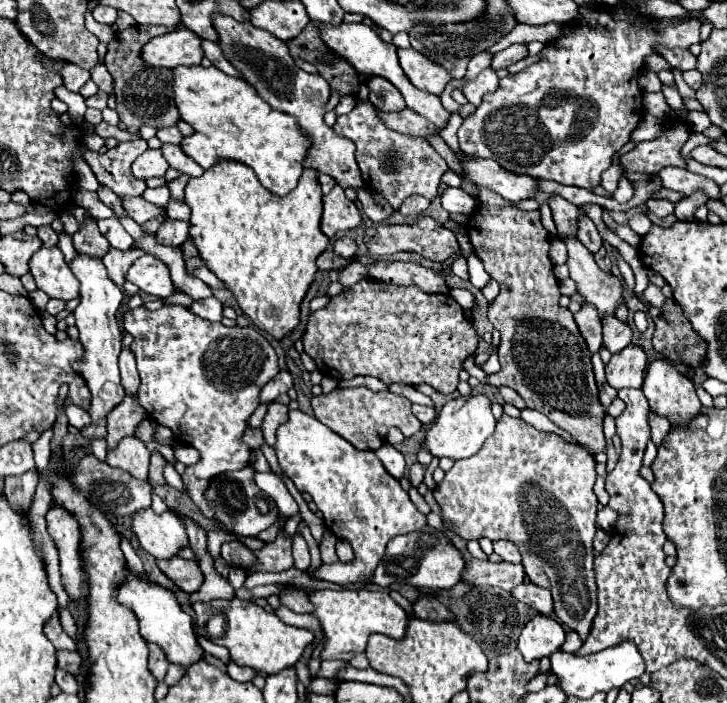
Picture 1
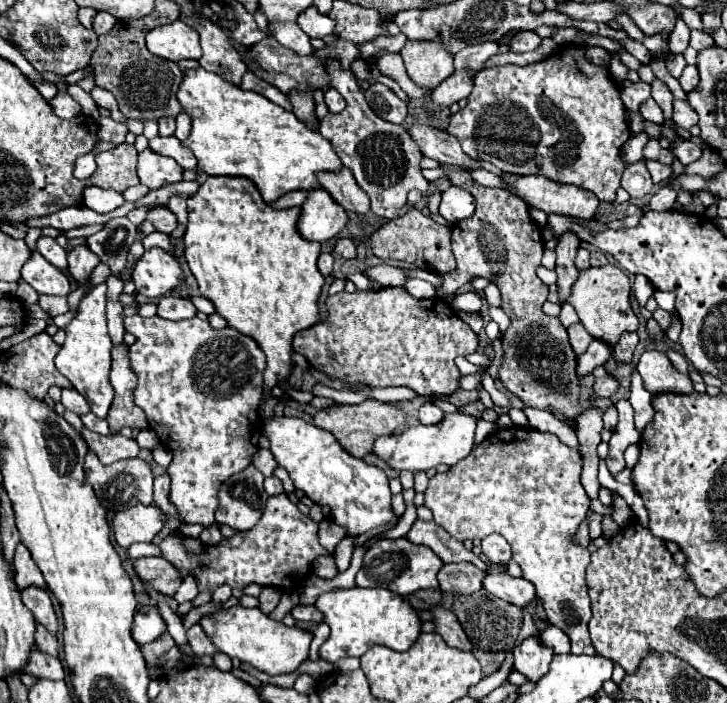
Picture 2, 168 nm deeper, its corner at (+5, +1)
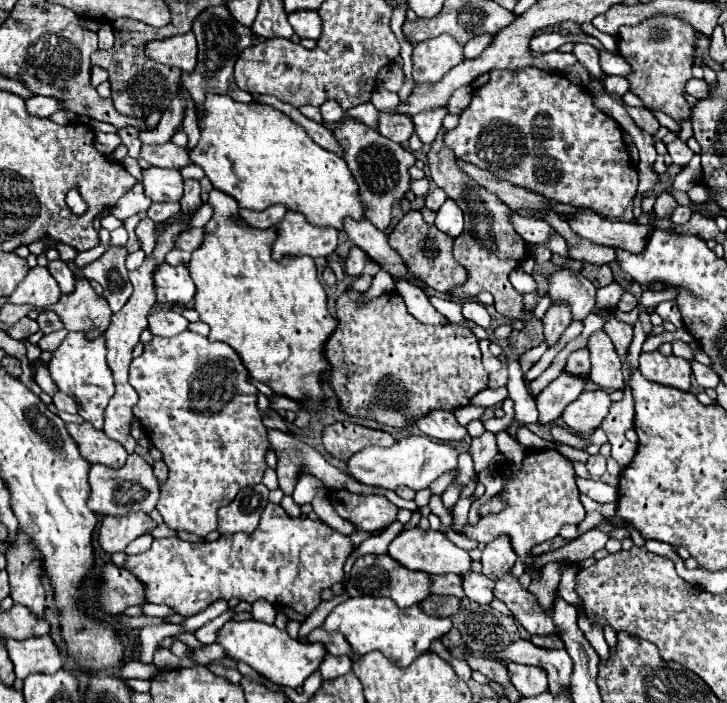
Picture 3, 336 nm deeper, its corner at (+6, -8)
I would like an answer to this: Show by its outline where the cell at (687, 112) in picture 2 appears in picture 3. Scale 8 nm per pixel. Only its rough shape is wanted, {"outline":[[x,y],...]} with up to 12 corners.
{"outline":[[679,18],[619,28],[647,108],[691,118],[695,30]]}

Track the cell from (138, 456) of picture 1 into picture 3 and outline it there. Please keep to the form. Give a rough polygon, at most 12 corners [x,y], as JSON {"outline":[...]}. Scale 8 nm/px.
{"outline":[[89,422],[67,430],[89,464],[121,468],[127,450]]}

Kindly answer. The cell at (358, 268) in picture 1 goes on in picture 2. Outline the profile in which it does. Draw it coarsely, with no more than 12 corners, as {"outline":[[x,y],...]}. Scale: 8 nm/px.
{"outline":[[390,263],[368,267],[366,273],[382,287],[408,281],[404,269]]}

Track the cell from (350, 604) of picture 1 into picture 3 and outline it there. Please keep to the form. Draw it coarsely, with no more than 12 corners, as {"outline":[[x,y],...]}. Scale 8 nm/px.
{"outline":[[349,598],[325,618],[355,656],[409,666],[451,630],[419,606]]}

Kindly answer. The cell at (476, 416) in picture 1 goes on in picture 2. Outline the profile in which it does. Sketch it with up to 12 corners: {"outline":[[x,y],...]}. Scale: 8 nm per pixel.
{"outline":[[446,413],[378,437],[396,471],[452,467],[470,455],[476,417]]}

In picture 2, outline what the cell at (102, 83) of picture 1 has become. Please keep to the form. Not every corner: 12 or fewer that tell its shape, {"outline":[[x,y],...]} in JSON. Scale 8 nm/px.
{"outline":[[94,87],[90,95],[110,111],[114,121],[126,121],[116,105],[114,95],[104,93],[104,89]]}

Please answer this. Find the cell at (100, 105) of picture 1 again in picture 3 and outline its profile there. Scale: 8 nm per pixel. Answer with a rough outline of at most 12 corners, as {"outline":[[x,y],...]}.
{"outline":[[53,96],[27,100],[33,116],[49,118],[63,110],[63,102]]}

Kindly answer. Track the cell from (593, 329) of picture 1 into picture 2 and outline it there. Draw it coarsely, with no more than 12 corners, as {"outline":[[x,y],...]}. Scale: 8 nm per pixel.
{"outline":[[580,323],[570,325],[568,339],[576,355],[588,349],[590,335]]}

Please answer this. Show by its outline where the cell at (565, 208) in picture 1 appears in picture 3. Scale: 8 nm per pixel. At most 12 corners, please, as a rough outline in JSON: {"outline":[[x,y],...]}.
{"outline":[[551,304],[543,324],[549,346],[571,322],[569,304]]}

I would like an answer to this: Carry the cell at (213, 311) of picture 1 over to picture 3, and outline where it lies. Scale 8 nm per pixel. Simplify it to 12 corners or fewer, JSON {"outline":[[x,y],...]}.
{"outline":[[171,308],[149,314],[153,336],[175,336],[189,322]]}

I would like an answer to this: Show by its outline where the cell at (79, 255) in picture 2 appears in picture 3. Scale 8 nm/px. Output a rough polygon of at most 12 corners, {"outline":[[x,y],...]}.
{"outline":[[75,278],[71,296],[51,310],[69,332],[89,338],[113,316],[87,278]]}

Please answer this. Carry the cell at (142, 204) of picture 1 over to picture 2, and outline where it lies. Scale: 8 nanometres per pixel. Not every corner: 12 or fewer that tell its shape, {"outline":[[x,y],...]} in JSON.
{"outline":[[166,207],[148,211],[146,219],[160,233],[178,227],[176,217]]}

